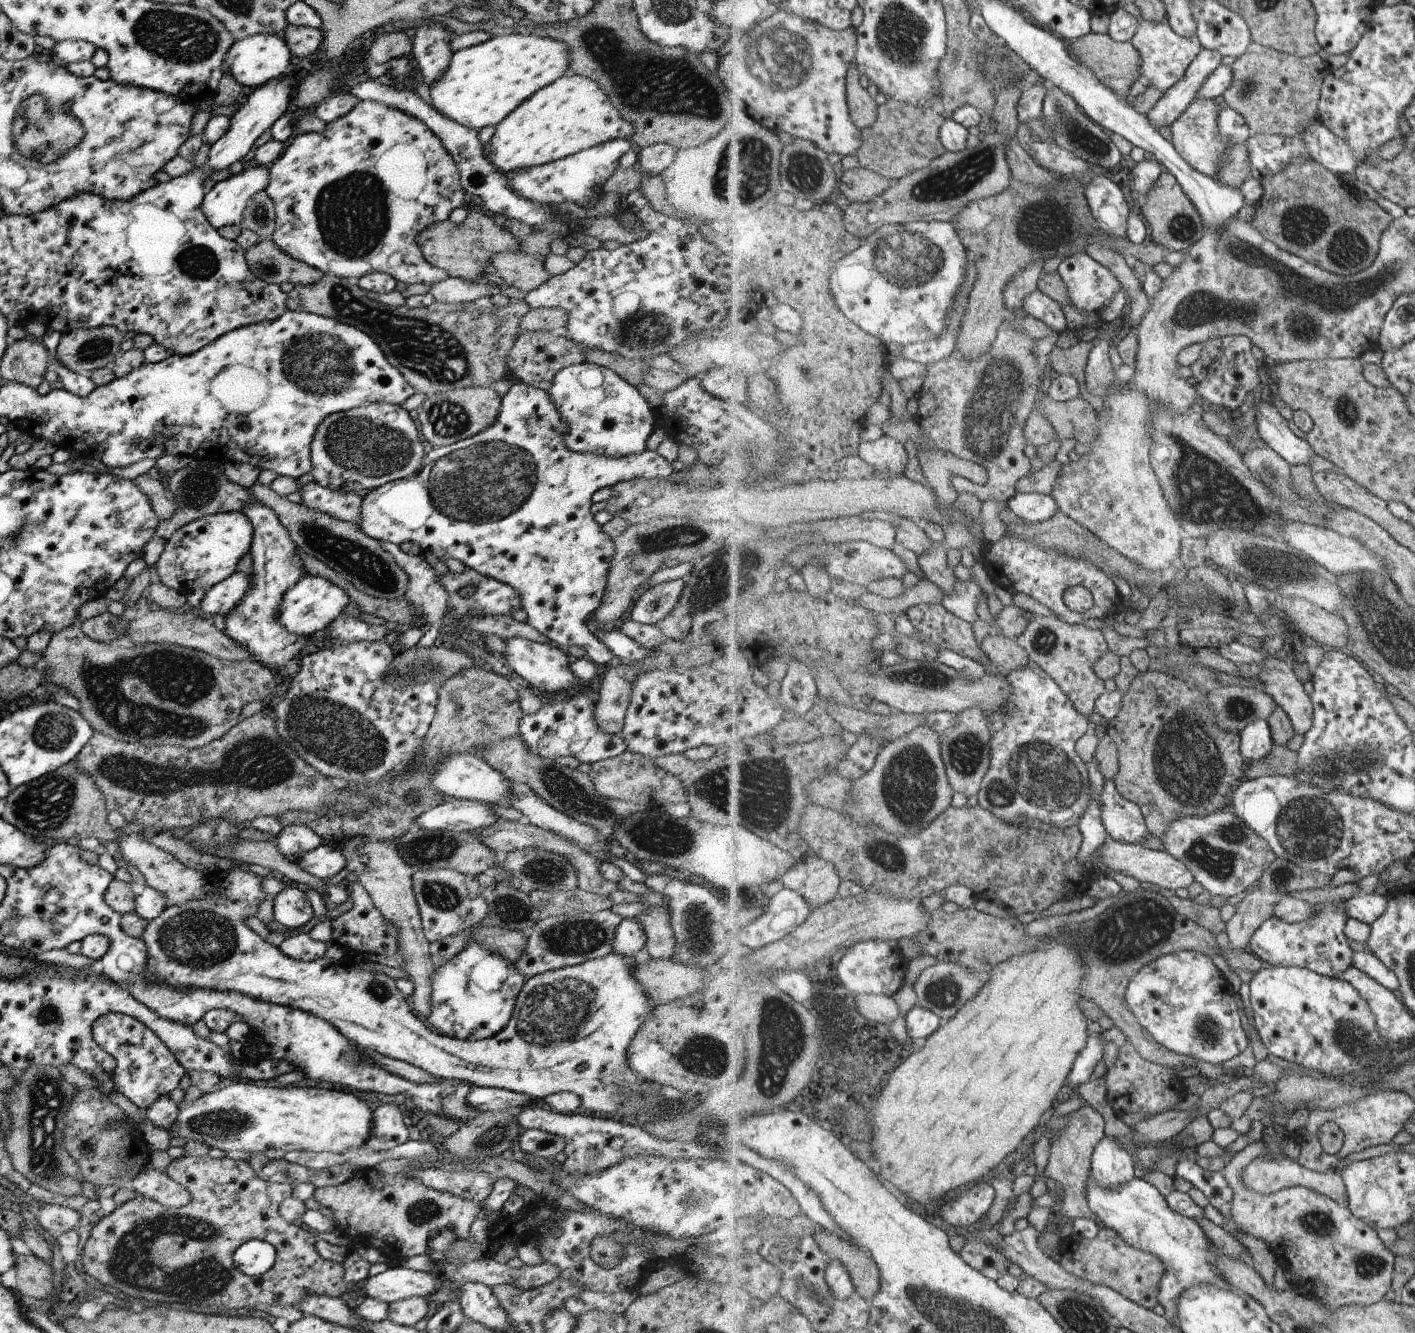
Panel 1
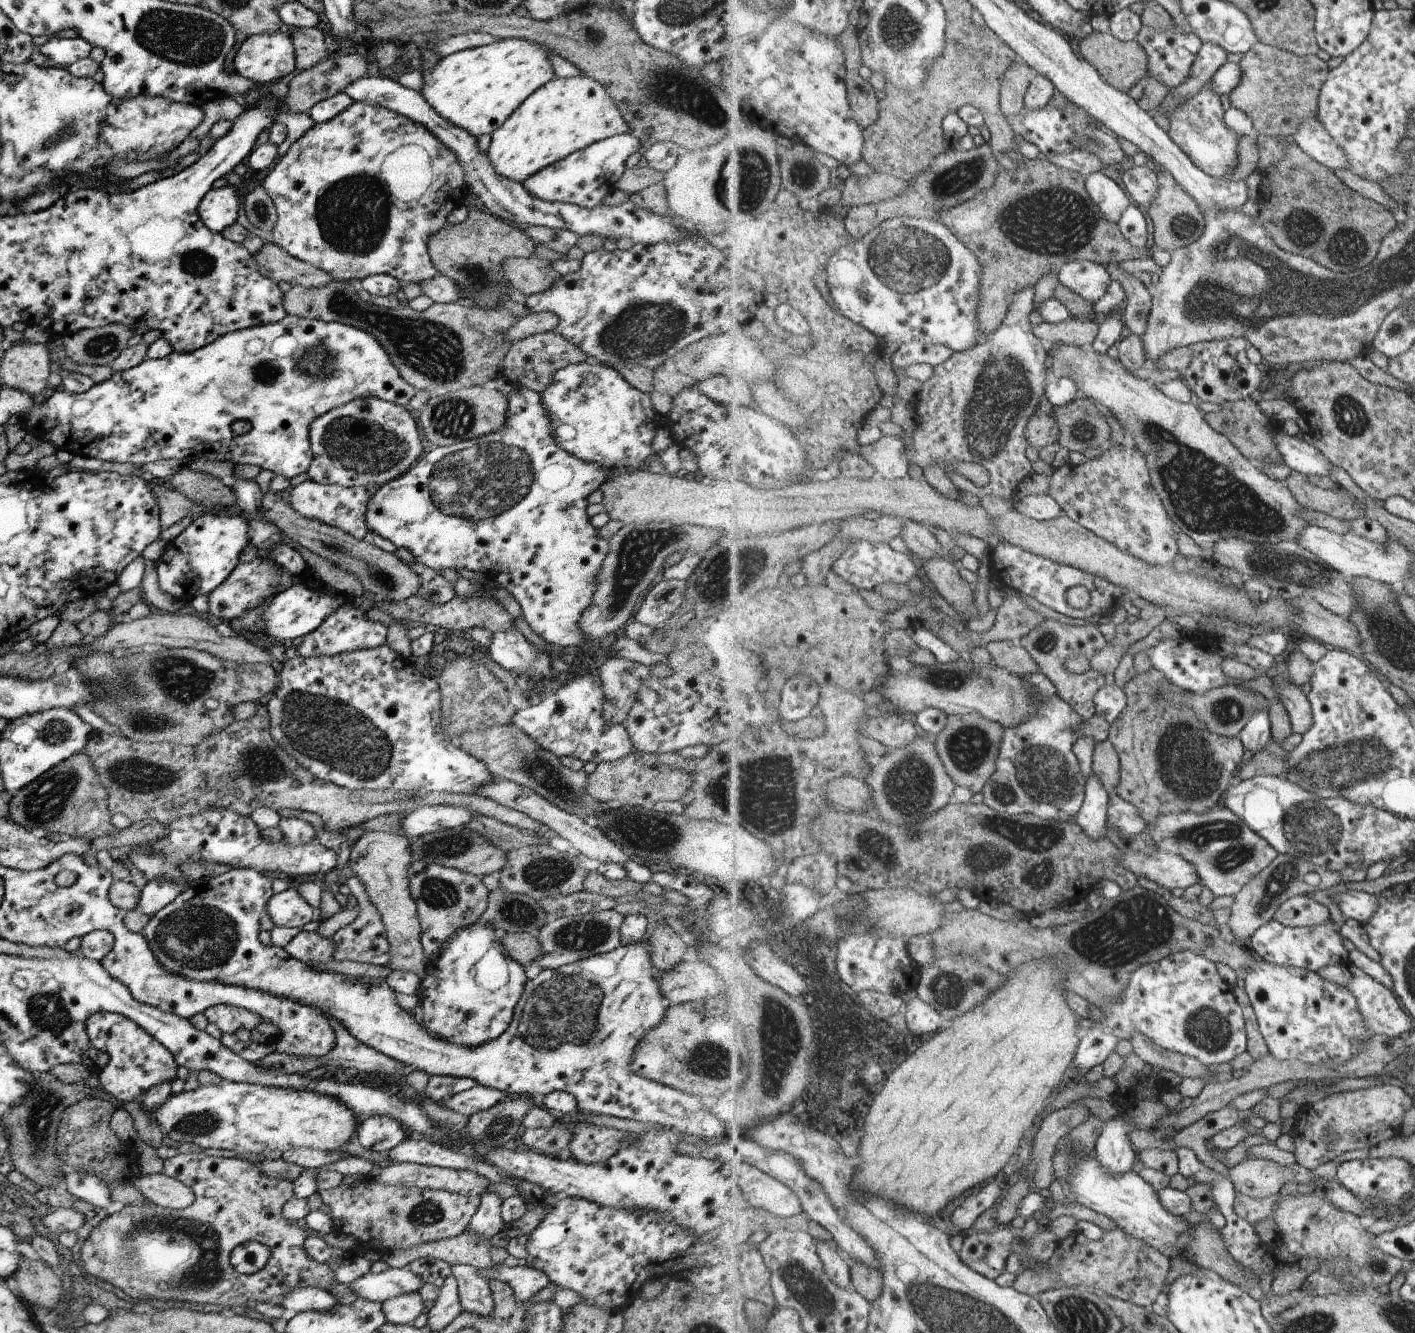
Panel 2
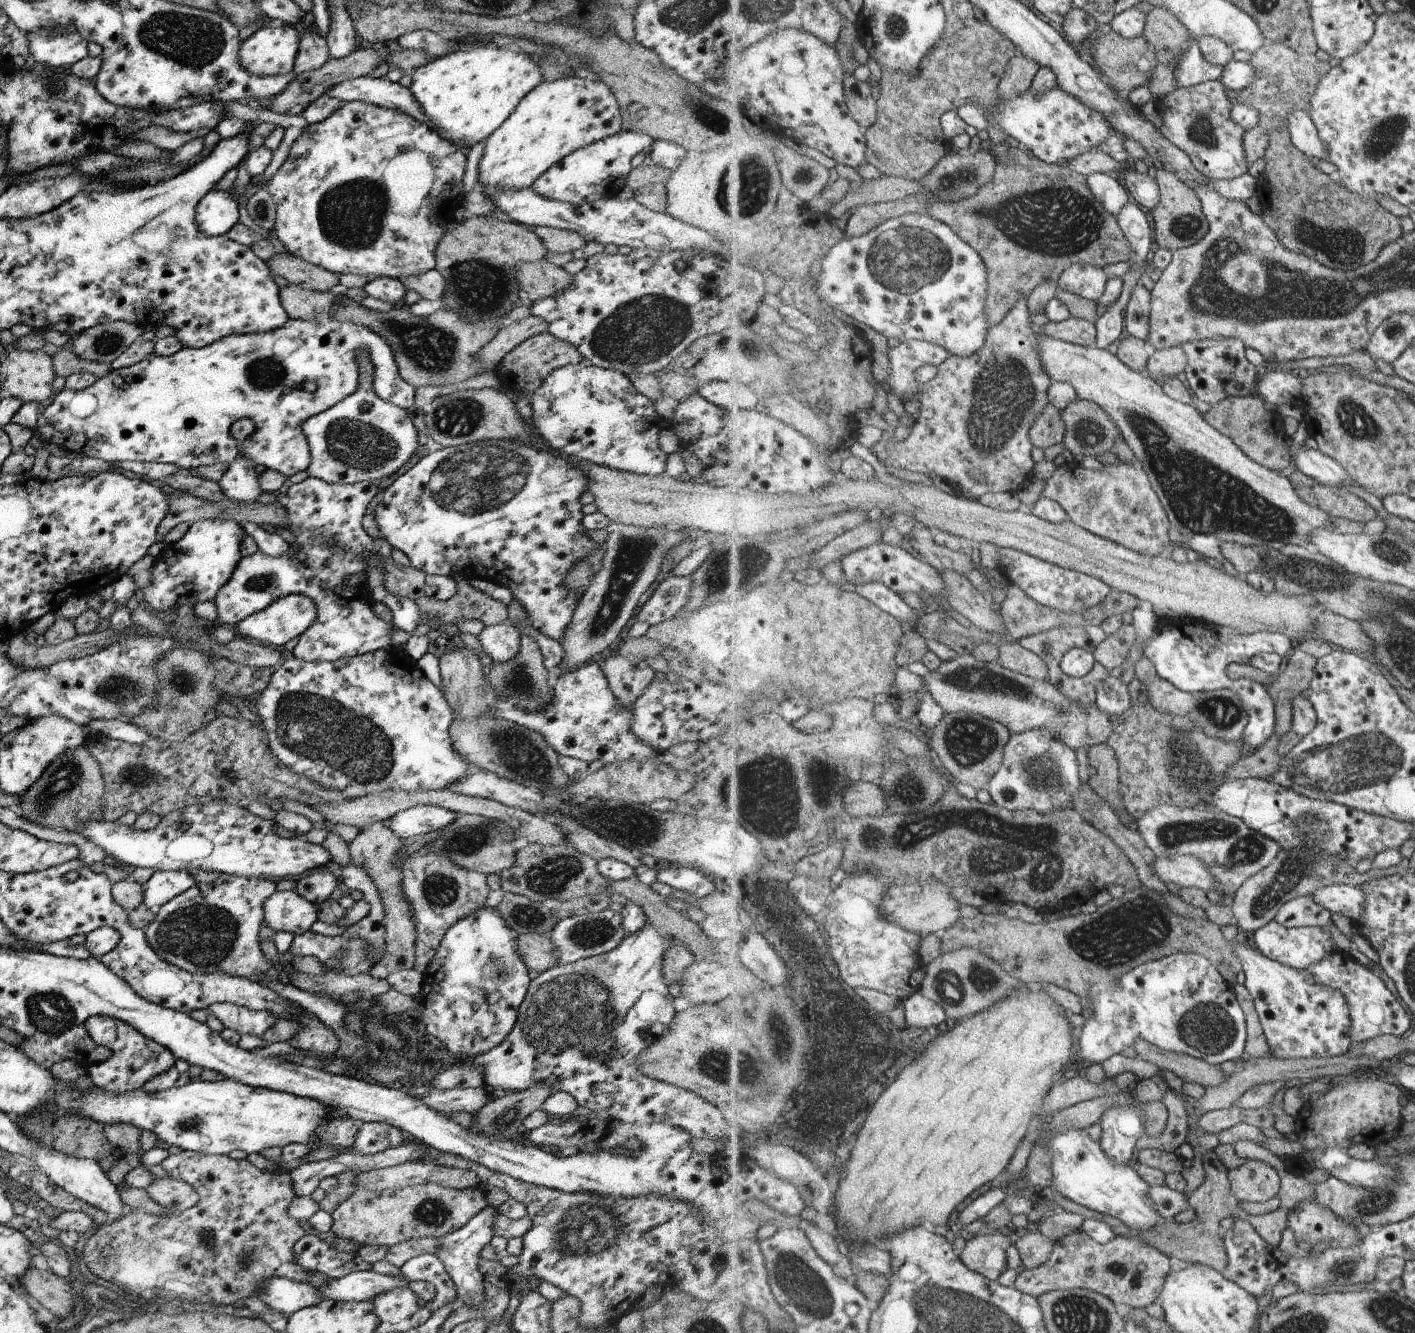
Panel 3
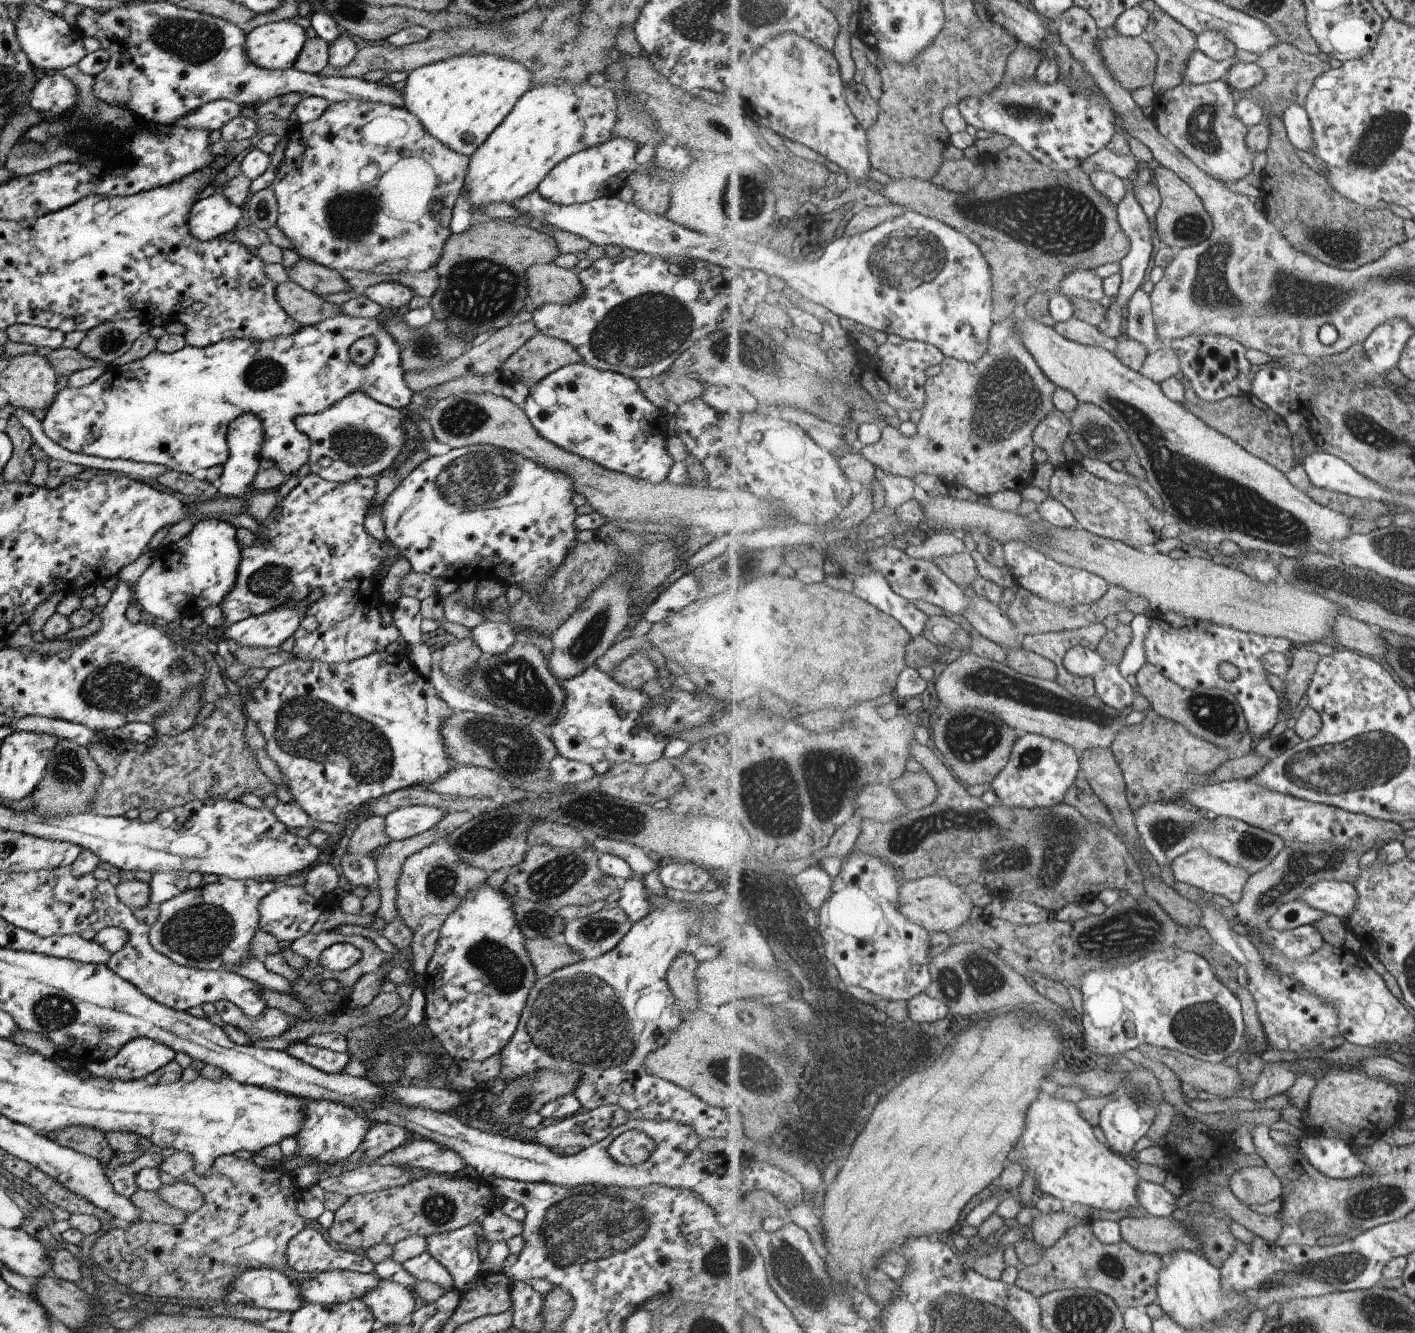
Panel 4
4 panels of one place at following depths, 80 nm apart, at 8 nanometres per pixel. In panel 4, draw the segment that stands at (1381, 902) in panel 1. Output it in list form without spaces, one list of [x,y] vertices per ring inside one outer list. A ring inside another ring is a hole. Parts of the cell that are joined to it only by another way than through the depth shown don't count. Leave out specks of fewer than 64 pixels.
[[[1332,880],[1309,886],[1300,898],[1310,907],[1342,919],[1358,907],[1360,894],[1353,883]]]

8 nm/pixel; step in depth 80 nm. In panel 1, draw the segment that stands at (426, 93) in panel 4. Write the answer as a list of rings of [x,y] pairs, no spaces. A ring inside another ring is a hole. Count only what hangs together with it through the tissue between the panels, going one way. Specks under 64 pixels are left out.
[[[518,33],[491,36],[485,42],[456,50],[451,55],[443,76],[429,87],[431,104],[444,117],[479,132],[483,126],[495,126],[500,123],[518,104],[528,99],[534,92],[551,84],[563,74],[567,74],[569,61],[568,46],[552,38]]]

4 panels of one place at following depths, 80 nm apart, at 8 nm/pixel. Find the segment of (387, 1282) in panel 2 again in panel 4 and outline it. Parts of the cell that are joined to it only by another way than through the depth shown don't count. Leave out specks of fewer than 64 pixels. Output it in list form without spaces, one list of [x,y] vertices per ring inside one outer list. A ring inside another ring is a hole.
[[[325,1271],[302,1283],[295,1282],[300,1290],[302,1306],[305,1303],[344,1303],[361,1299],[377,1286],[380,1278],[375,1273],[357,1271]]]

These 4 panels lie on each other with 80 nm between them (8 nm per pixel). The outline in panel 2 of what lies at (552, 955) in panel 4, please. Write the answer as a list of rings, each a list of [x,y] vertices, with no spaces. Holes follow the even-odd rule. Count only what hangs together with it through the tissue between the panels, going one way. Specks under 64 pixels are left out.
[[[524,932],[500,933],[498,940],[504,948],[505,954],[523,968],[532,964],[532,960],[539,955],[539,941],[536,936]]]

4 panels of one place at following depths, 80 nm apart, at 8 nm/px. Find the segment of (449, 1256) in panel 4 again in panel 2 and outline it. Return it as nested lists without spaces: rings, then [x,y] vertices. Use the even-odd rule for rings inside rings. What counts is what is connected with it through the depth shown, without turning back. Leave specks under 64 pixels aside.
[[[495,1192],[483,1193],[478,1202],[475,1214],[469,1221],[467,1229],[478,1237],[489,1237],[500,1232],[503,1226],[500,1217],[500,1204],[502,1200]],[[453,1265],[450,1271],[456,1280],[461,1311],[476,1317],[489,1317],[494,1304],[488,1282],[469,1265]]]

